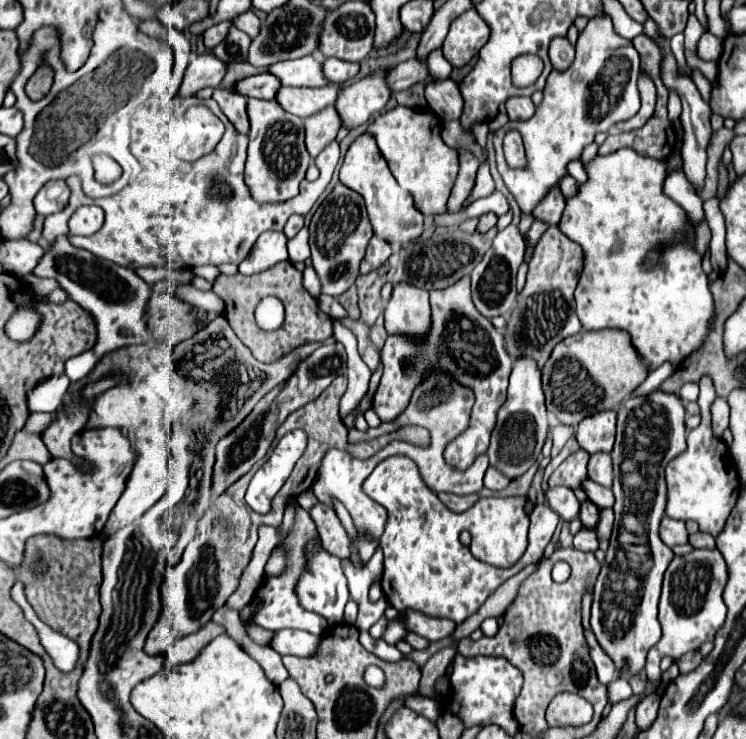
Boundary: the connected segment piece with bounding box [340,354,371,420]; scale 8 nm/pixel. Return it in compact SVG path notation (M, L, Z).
M359 354L347 356L347 390L340 400L340 417L343 420L367 394L371 372Z

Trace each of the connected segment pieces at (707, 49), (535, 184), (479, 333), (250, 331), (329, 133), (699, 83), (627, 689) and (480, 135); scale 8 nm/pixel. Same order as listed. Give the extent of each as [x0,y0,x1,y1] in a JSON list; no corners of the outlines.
[[697,34,723,60],[493,16,639,212],[373,276,511,470],[213,260,333,364],[305,106,341,158],[691,68,711,102],[607,678,633,706],[472,122,489,148]]

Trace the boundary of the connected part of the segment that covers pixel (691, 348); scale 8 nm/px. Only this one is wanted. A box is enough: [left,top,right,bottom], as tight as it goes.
[559,148,715,372]

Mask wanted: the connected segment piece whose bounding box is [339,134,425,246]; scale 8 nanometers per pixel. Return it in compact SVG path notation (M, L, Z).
M361 134L349 146L349 150L343 158L341 170L339 170L339 180L347 188L351 188L363 196L365 208L367 208L367 214L369 214L369 220L371 220L371 226L373 226L373 232L377 238L385 238L389 244L405 246L423 234L425 216L415 208L411 194L401 190L401 186L397 186L397 180L393 178L391 170L387 168L385 158L381 158L381 152L379 152L375 140L371 138L371 134Z

